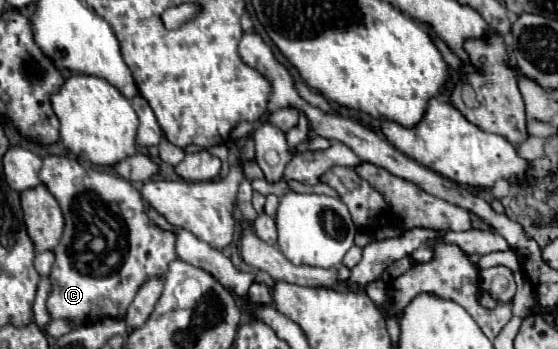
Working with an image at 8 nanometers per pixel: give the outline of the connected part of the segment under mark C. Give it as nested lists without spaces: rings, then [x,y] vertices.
[[[54,154],[46,156],[44,166],[40,170],[40,182],[58,200],[64,216],[64,234],[60,238],[60,244],[52,250],[52,292],[46,300],[46,310],[50,318],[62,318],[70,324],[82,324],[96,318],[122,318],[140,286],[148,278],[164,276],[168,264],[178,258],[174,232],[152,224],[152,220],[146,214],[142,196],[128,180],[82,166],[78,160]]]

